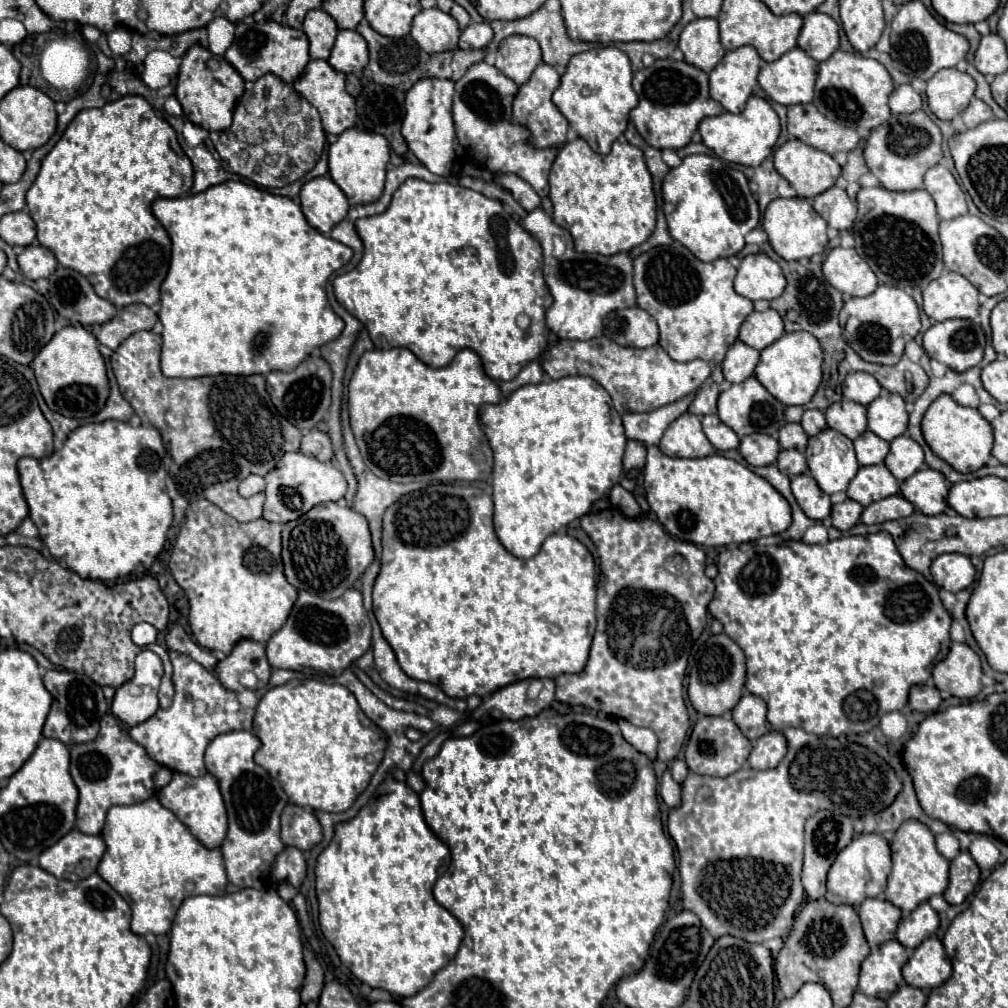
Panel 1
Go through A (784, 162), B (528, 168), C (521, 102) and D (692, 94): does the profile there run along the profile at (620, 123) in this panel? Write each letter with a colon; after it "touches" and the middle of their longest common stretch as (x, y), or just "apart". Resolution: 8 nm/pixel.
A: apart
B: apart
C: touches (556, 106)
D: touches (635, 93)

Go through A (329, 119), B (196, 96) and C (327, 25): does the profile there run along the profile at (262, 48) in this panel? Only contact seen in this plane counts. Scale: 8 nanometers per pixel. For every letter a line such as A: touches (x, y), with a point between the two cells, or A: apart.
A: touches (302, 71)
B: touches (235, 68)
C: touches (308, 42)

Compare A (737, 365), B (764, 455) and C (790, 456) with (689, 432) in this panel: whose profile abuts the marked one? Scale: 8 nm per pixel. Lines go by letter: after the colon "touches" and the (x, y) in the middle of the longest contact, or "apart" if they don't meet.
A: apart
B: apart
C: apart

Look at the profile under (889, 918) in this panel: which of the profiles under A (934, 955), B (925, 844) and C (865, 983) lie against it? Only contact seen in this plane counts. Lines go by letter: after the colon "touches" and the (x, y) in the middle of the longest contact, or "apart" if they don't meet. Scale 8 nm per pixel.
A: apart
B: touches (893, 904)
C: touches (883, 943)

